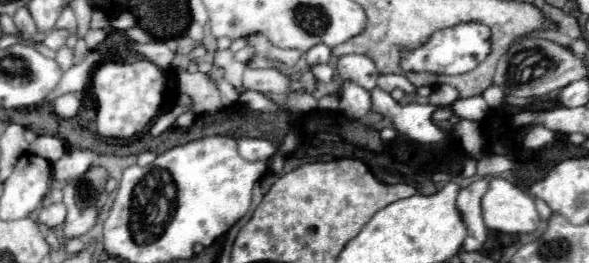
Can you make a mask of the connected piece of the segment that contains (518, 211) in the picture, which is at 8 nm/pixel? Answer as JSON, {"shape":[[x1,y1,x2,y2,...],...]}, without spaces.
{"shape":[[492,178,482,198,484,224,506,234,532,234,540,226,534,200,504,178]]}

